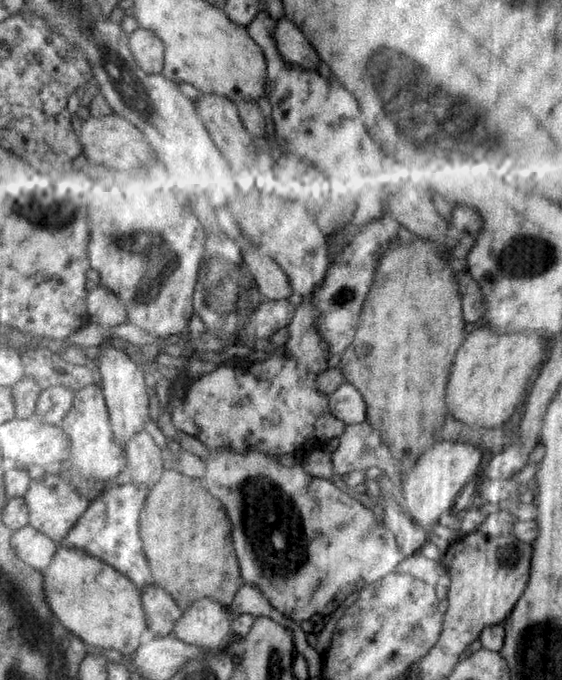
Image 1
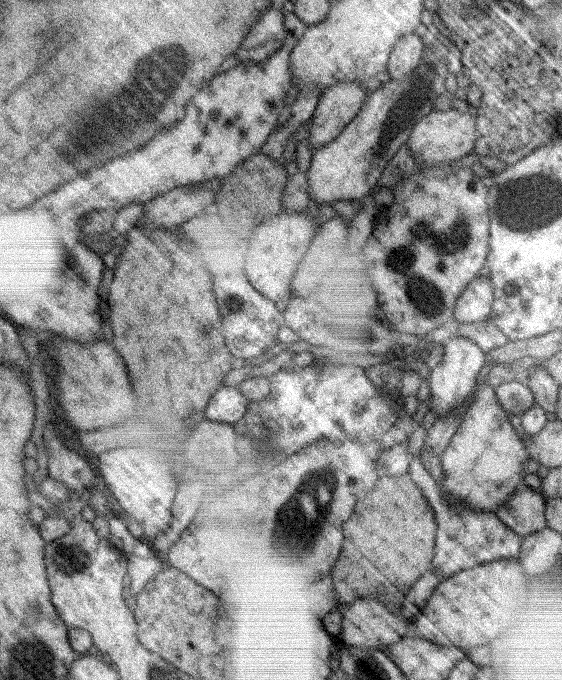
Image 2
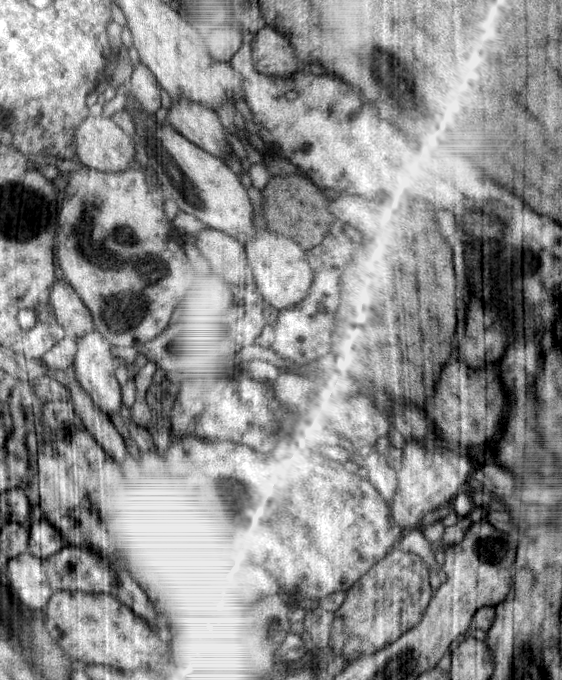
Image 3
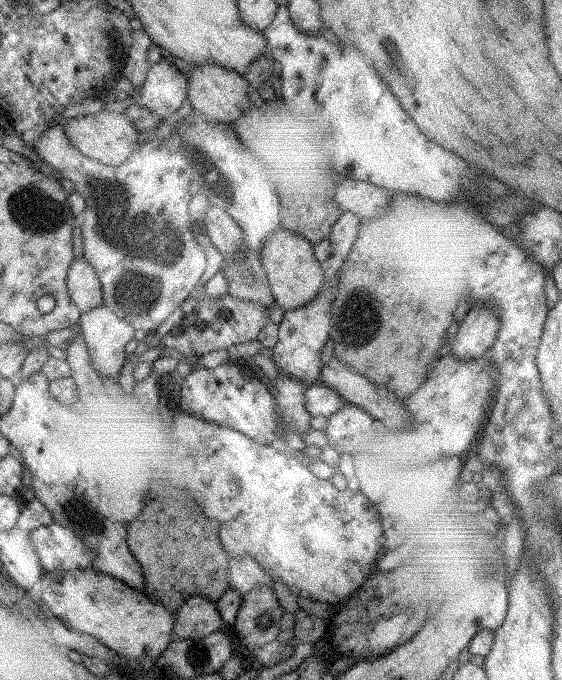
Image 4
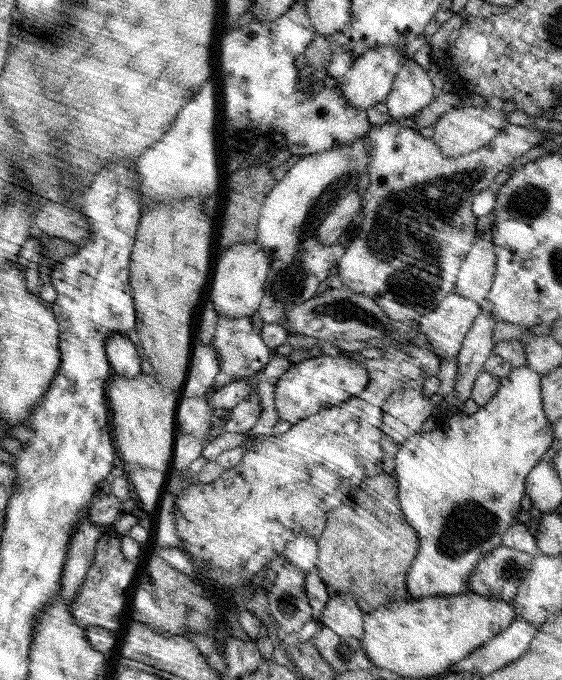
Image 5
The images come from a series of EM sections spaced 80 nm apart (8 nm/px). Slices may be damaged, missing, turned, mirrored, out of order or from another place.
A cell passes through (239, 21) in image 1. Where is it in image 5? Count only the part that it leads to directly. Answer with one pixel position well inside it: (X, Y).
(329, 10)

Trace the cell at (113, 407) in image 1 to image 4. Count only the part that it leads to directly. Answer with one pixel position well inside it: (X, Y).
(106, 336)

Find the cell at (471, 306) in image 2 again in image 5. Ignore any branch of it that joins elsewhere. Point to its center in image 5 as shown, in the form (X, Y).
(473, 280)

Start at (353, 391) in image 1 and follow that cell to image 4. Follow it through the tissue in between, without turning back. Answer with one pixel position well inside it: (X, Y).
(322, 402)

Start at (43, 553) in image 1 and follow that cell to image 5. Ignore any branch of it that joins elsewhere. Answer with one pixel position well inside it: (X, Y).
(547, 587)

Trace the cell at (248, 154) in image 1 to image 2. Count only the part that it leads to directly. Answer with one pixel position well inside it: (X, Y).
(337, 105)

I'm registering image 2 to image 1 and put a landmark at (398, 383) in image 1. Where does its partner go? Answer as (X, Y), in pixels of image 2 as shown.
(175, 384)

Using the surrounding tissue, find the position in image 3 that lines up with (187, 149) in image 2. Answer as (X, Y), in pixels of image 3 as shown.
(368, 158)

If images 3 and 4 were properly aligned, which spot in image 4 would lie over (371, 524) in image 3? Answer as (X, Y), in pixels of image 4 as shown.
(364, 538)

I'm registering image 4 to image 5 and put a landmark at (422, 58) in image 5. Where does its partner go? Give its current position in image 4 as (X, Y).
(148, 63)

